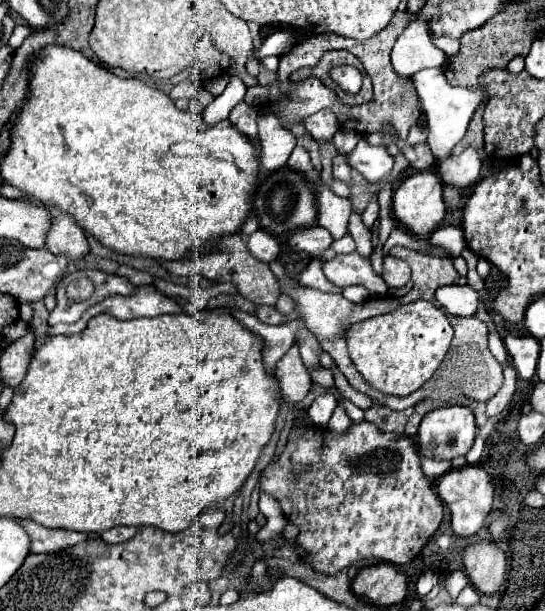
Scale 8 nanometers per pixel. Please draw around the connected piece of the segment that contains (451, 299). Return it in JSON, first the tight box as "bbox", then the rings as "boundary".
{"bbox":[435,284,479,318],"boundary":[[[459,284],[441,286],[435,290],[435,298],[445,308],[447,314],[461,316],[461,318],[475,316],[477,306],[479,306],[479,294],[467,284],[465,286],[459,286]]]}

